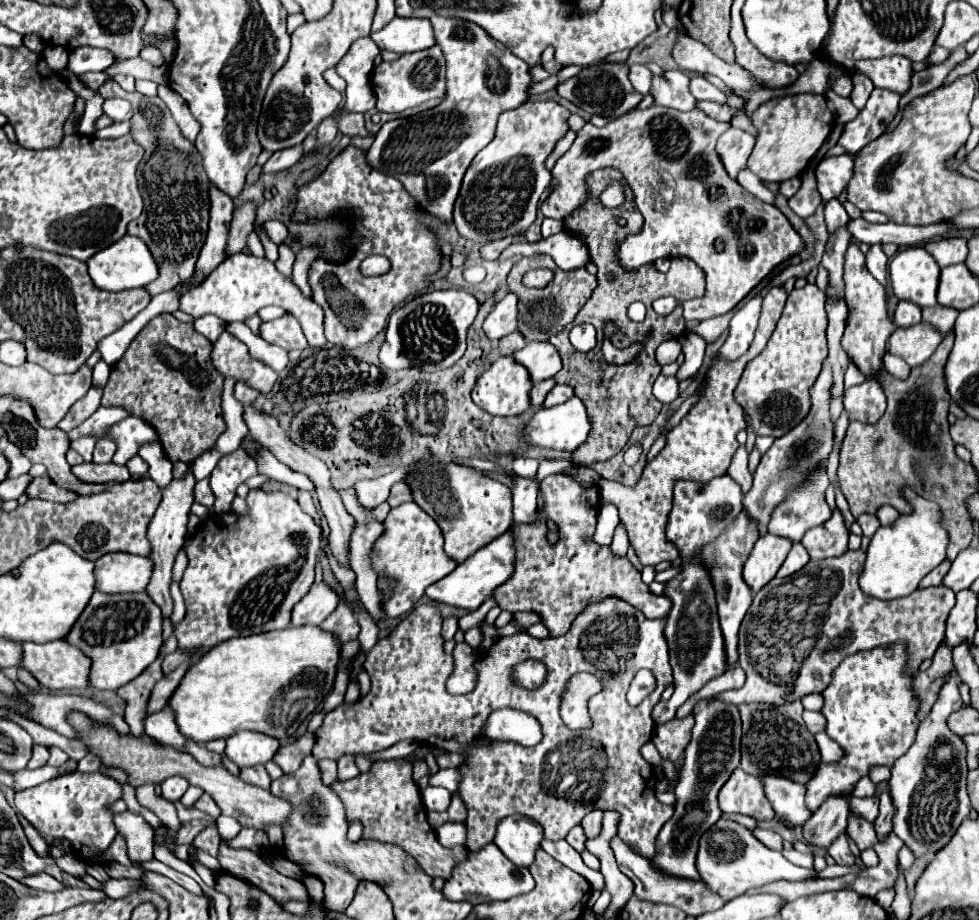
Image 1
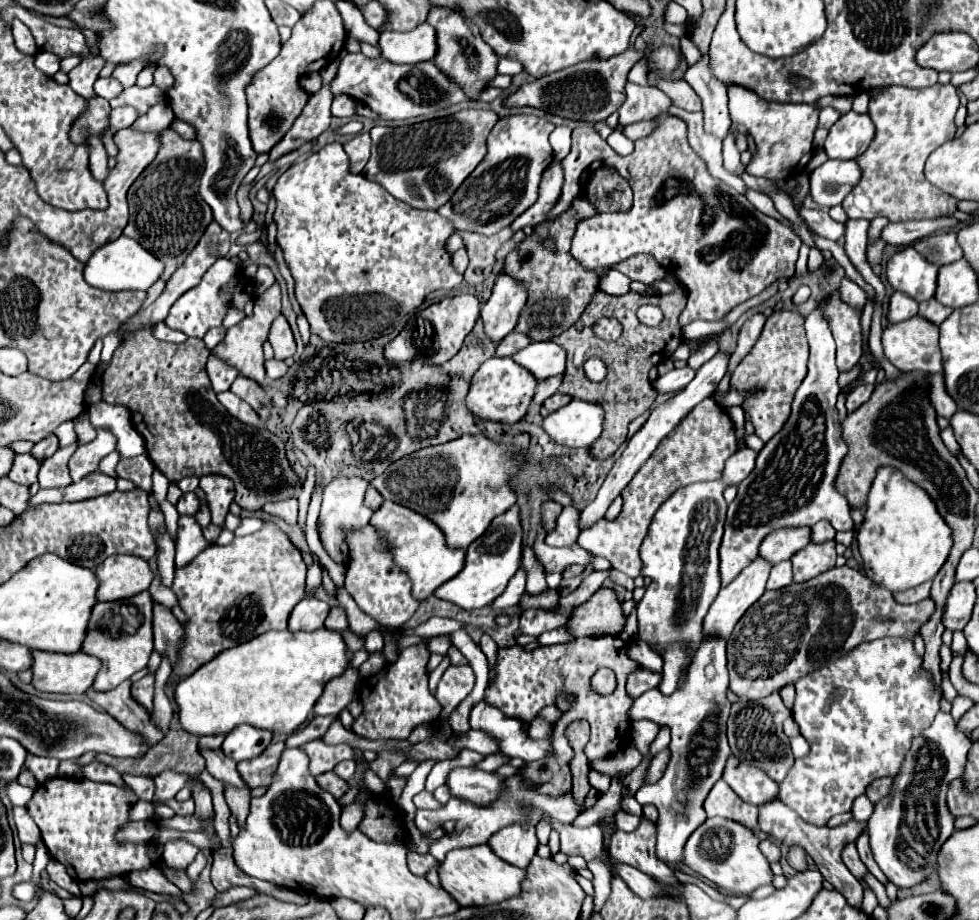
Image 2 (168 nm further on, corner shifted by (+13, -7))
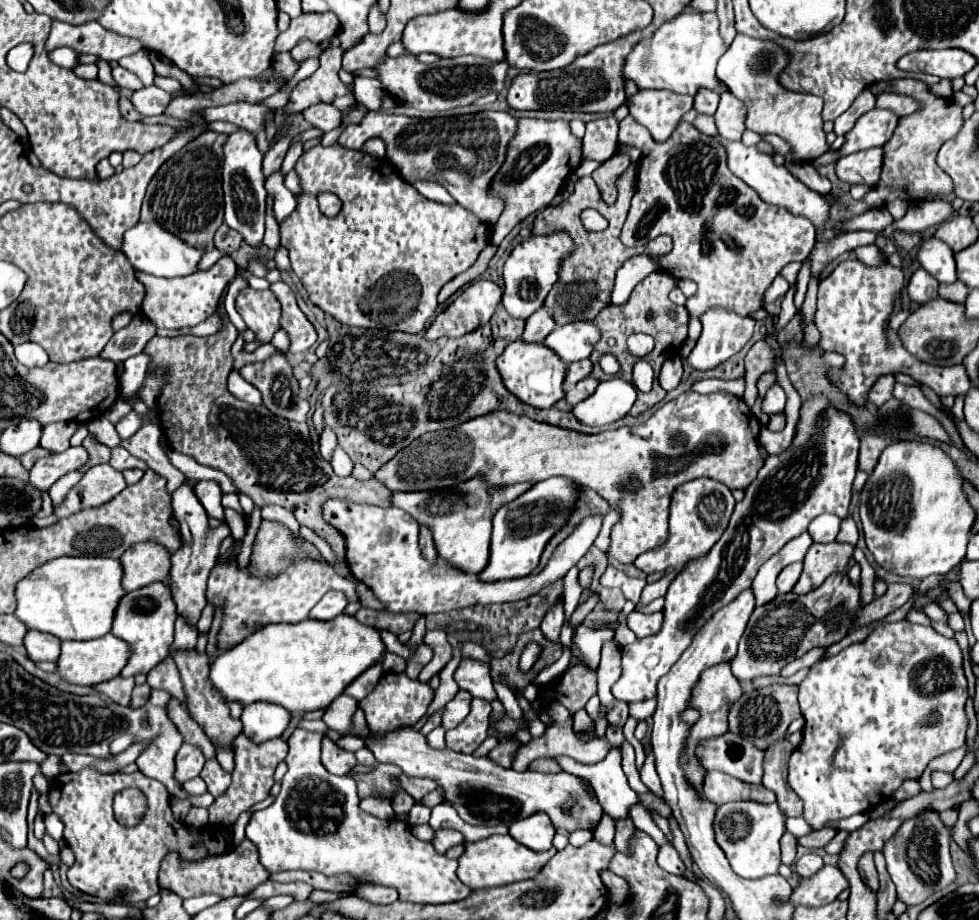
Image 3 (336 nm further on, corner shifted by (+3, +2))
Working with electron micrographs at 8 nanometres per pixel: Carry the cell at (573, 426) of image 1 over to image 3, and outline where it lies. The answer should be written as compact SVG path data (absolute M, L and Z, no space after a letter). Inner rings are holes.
M613 377L609 381L601 381L589 399L573 407L573 413L589 427L611 425L629 413L637 393L639 391L631 381Z

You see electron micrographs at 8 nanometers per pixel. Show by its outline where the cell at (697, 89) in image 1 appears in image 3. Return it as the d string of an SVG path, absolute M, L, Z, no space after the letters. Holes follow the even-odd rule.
M699 91L695 95L695 111L705 113L705 115L715 115L719 103L719 93L717 91Z

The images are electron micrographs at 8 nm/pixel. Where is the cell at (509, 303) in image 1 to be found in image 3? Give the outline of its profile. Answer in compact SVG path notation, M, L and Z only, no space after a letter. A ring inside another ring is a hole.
M567 231L535 235L513 247L503 267L503 279L505 279L503 307L509 311L509 315L513 315L515 319L527 319L531 313L535 313L543 305L547 293L559 279L561 261L569 257L573 249L575 249L575 243Z

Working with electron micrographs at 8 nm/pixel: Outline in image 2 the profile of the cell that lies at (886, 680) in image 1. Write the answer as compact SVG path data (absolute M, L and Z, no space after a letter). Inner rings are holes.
M879 638L863 642L833 664L827 664L799 680L795 684L797 700L793 706L793 718L797 712L797 724L801 734L811 744L811 752L803 760L795 760L787 780L779 784L779 800L795 810L807 824L825 826L835 814L851 810L855 796L863 794L867 784L875 778L895 776L901 768L903 756L911 746L911 738L923 732L939 712L939 690L931 684L931 676L923 672L921 658L913 650L913 642L907 638Z

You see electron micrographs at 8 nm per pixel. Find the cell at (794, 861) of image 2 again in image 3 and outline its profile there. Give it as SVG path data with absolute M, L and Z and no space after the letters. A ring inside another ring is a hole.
M807 853L805 857L797 859L797 863L795 863L795 873L799 875L799 879L807 879L807 877L815 875L821 867L823 867L823 859L817 857L815 853Z

